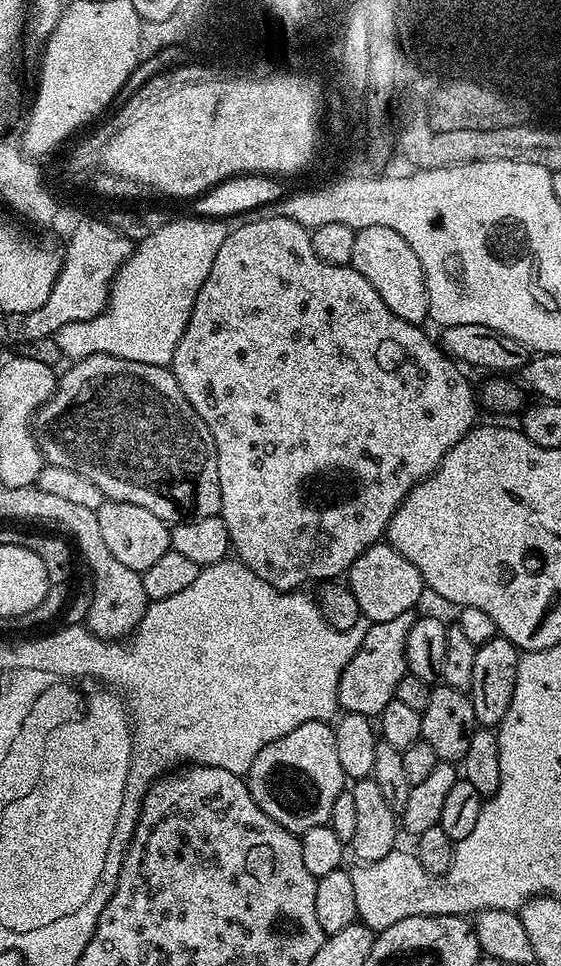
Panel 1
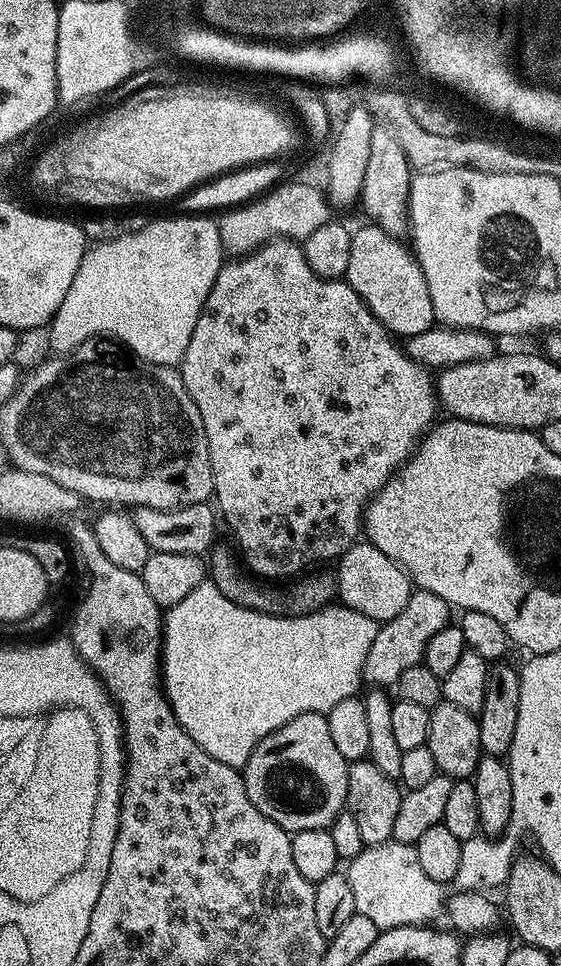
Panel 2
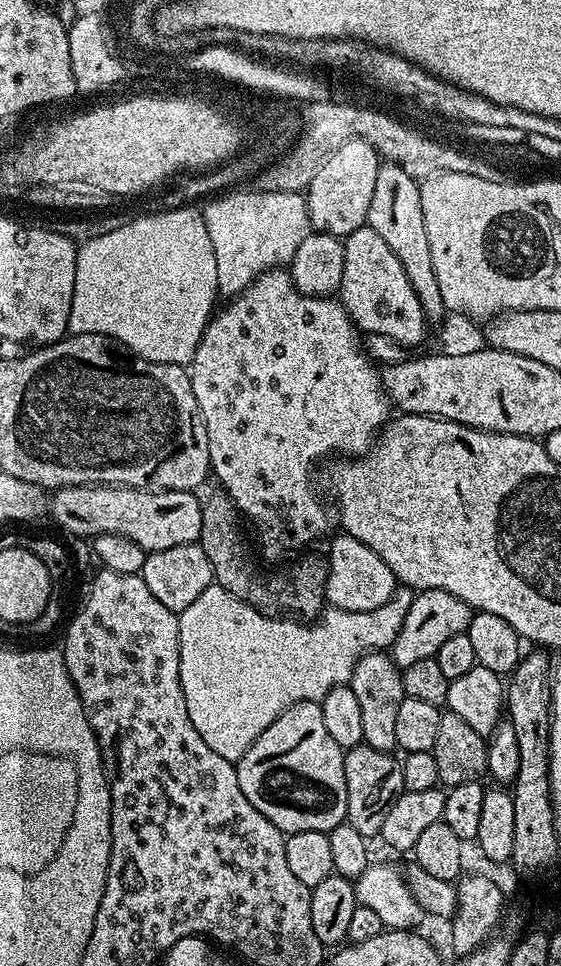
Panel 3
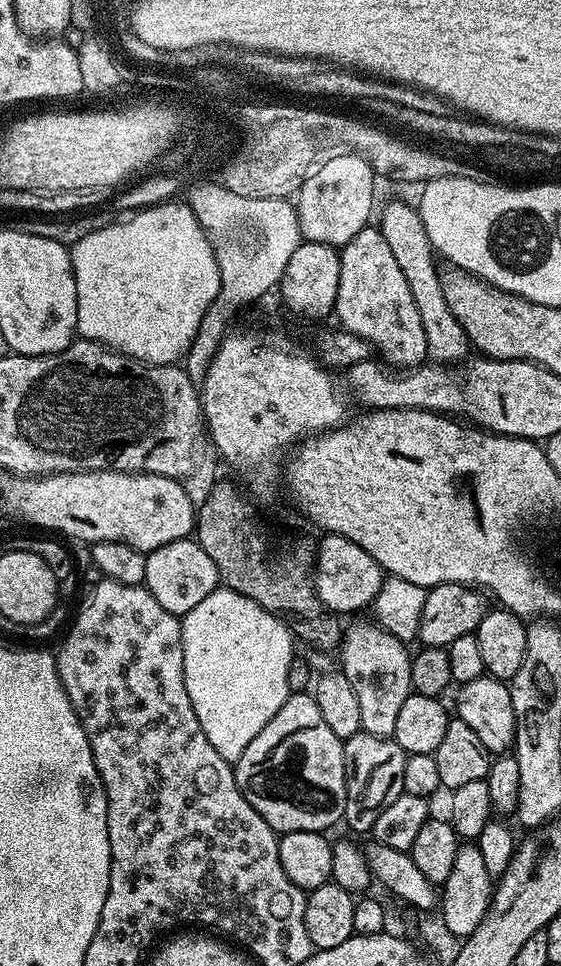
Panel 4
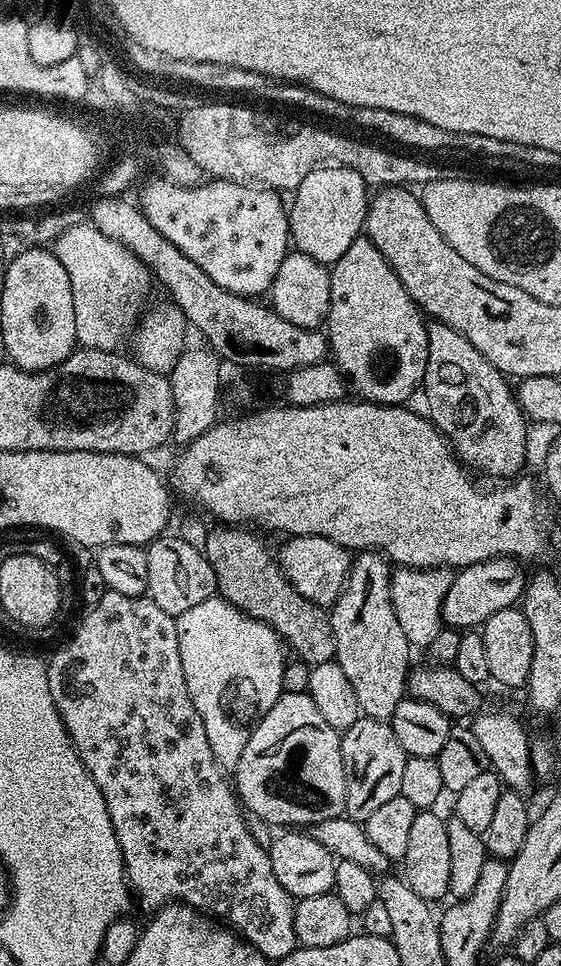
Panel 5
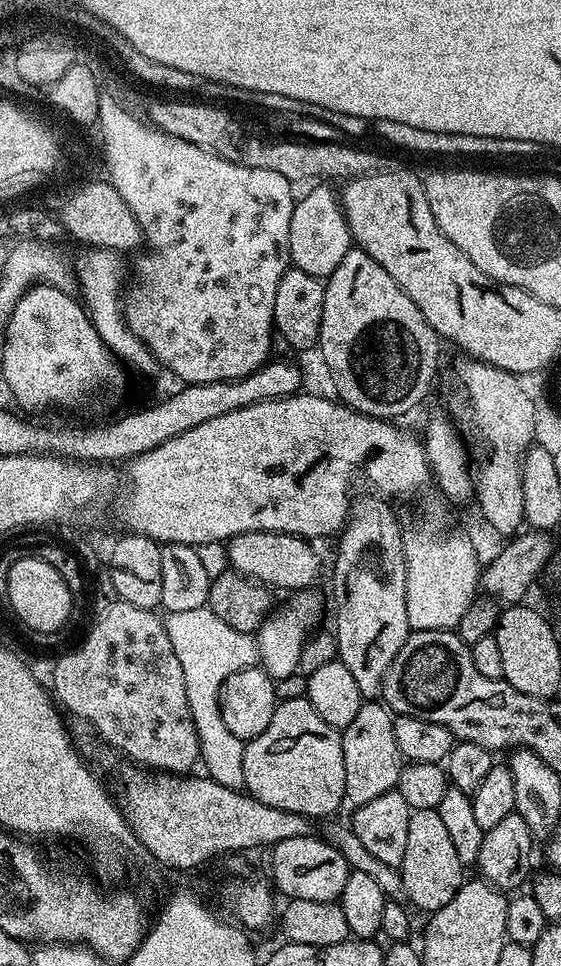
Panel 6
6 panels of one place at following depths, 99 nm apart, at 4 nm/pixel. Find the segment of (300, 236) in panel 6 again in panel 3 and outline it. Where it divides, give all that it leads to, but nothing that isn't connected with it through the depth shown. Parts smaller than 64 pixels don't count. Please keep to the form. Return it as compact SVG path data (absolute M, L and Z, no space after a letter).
M357 138L338 146L338 150L330 154L326 166L322 166L322 170L318 170L318 174L314 174L308 183L306 199L309 225L315 231L341 238L365 227L381 163L382 157L376 151L376 145L365 140Z

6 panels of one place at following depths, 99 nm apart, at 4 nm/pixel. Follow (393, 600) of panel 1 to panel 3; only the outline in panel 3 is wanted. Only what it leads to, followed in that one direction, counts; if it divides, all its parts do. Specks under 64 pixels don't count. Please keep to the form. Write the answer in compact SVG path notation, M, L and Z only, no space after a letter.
M347 534L333 535L332 545L326 551L328 577L326 578L325 601L331 607L346 611L377 610L387 600L391 600L398 591L396 575L370 550L370 546L362 546L358 538Z

